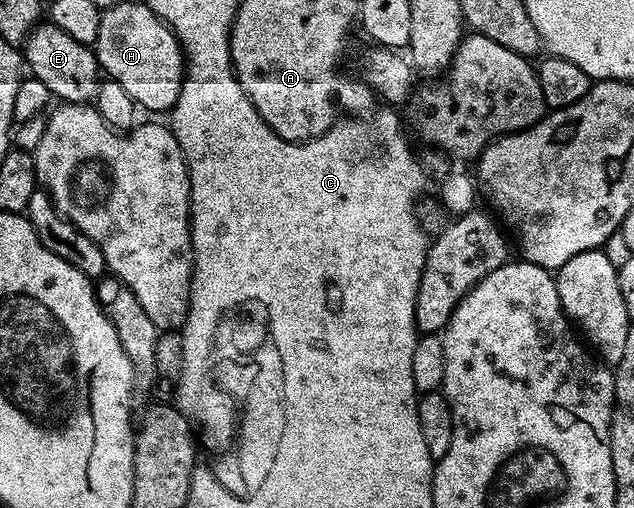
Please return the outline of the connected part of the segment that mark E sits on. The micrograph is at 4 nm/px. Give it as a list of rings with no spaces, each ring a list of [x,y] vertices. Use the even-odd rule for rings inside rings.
[[[41,21],[28,33],[28,39],[22,43],[22,58],[27,69],[28,66],[32,69],[29,70],[31,77],[42,80],[42,84],[50,88],[53,99],[64,104],[88,104],[95,99],[102,78],[93,47],[78,44],[74,36],[66,36],[66,32],[62,32],[62,28],[52,21]]]

